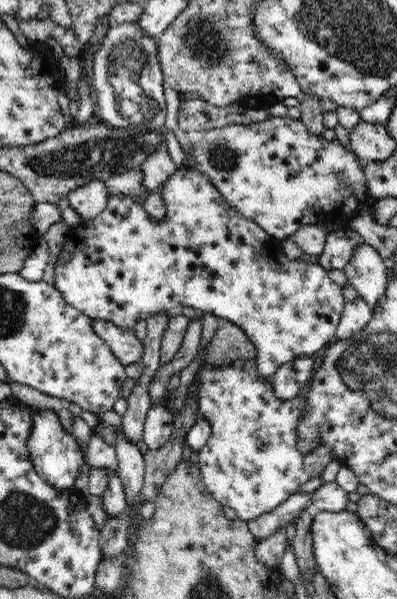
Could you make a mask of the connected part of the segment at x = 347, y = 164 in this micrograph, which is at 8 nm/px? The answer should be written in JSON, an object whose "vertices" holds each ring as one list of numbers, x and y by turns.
{"vertices":[[270,117,253,125,225,125,221,129,203,131,199,143,193,145,191,155,195,169,211,180,216,191,226,202,235,207,246,218,258,223,269,235,281,241,289,237,299,227,307,224,322,225,327,220,339,221,345,213,351,213,368,191,364,179,365,162,357,159,337,139,328,141,308,132,300,119]]}

